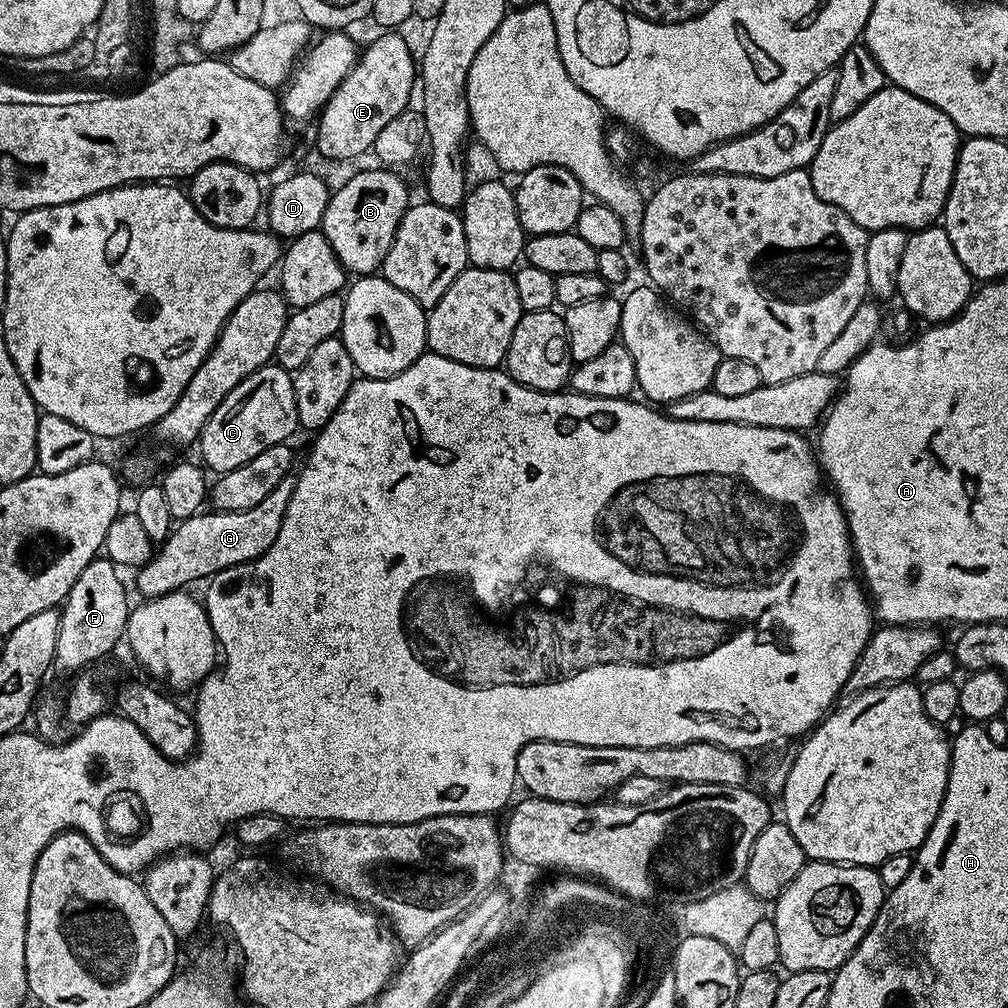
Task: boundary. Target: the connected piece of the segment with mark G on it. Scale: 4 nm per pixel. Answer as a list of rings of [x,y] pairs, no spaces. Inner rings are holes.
[[[289,474],[250,510],[241,512],[218,512],[205,510],[197,516],[179,521],[168,534],[168,539],[159,545],[149,564],[144,564],[135,573],[136,592],[144,600],[162,598],[171,592],[187,589],[195,580],[201,582],[217,576],[222,570],[239,564],[251,564],[278,538],[282,520],[286,518],[286,506],[296,489],[296,476]]]

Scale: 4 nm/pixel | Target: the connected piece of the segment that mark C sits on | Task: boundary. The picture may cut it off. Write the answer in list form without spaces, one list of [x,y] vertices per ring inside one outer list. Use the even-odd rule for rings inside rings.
[[[269,362],[226,394],[218,410],[210,414],[206,426],[200,431],[199,459],[205,469],[213,468],[216,474],[223,474],[258,458],[258,454],[262,454],[262,450],[270,450],[270,446],[291,441],[291,436],[298,432],[292,378],[293,373]]]

